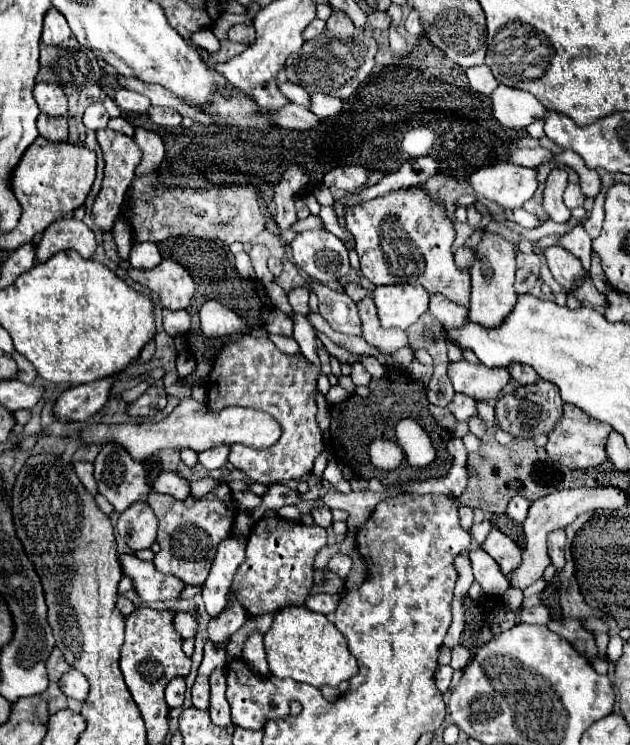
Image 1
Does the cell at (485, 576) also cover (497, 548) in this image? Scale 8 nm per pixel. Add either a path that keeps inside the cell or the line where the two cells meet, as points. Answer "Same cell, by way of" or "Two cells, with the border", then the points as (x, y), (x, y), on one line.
Two cells, with the border (481, 547), (488, 554), (490, 554), (490, 556), (498, 563), (498, 566), (500, 566), (501, 568), (502, 574), (508, 576)

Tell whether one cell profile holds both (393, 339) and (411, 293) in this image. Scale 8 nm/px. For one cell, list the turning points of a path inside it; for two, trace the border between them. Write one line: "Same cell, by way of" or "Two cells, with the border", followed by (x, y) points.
Two cells, with the border (373, 298), (374, 302), (376, 303), (376, 308), (378, 309), (378, 318), (380, 319), (381, 325), (384, 328), (399, 328), (406, 331)

